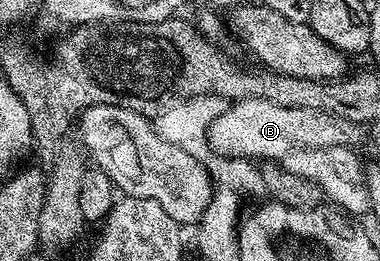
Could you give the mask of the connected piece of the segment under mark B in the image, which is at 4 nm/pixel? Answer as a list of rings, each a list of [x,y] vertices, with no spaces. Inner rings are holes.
[[[246,97],[244,101],[228,104],[227,109],[213,119],[207,132],[207,144],[212,154],[220,153],[223,157],[282,159],[294,149],[338,145],[355,147],[362,137],[364,140],[364,126],[347,117],[338,117],[320,109],[283,107],[260,97]]]

